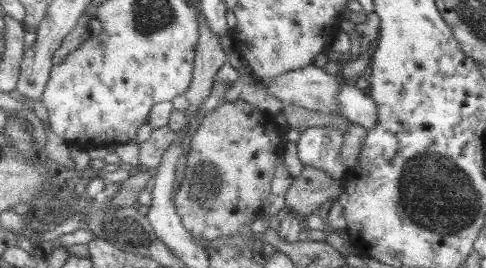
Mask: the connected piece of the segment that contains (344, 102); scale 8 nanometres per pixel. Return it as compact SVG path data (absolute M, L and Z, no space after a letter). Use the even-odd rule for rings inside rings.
M344 81L340 94L341 115L350 122L358 123L368 131L371 131L379 121L379 110L375 100L370 95L365 95L361 89L357 89L352 81Z

